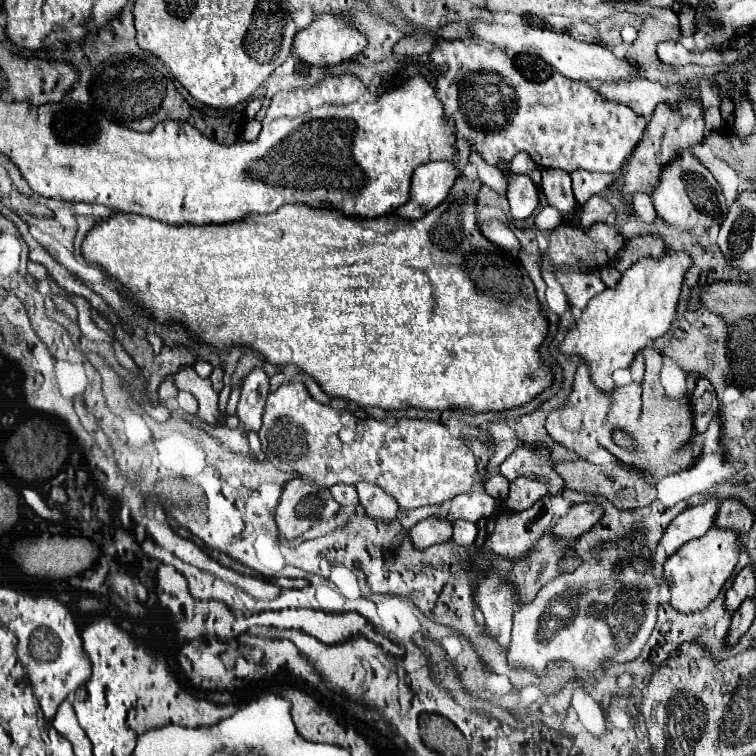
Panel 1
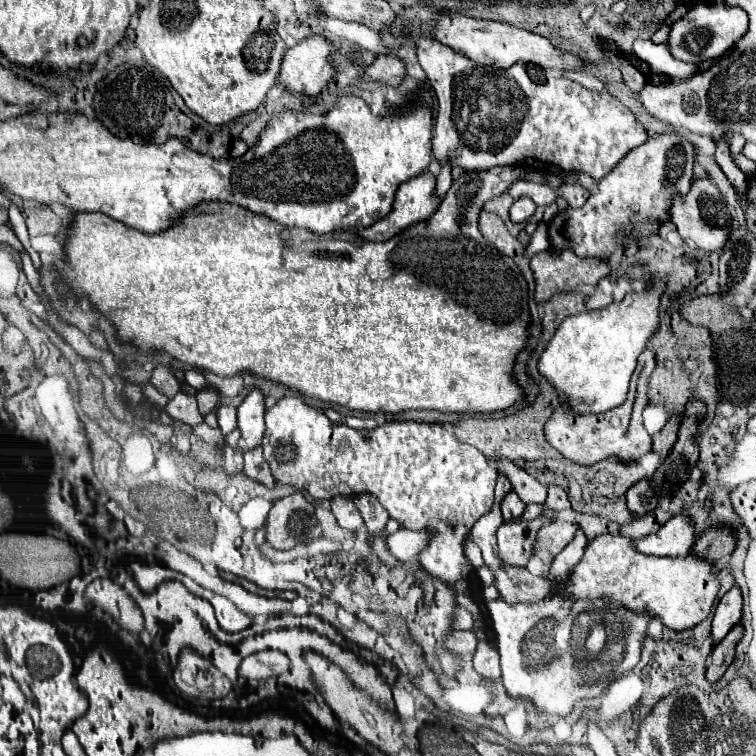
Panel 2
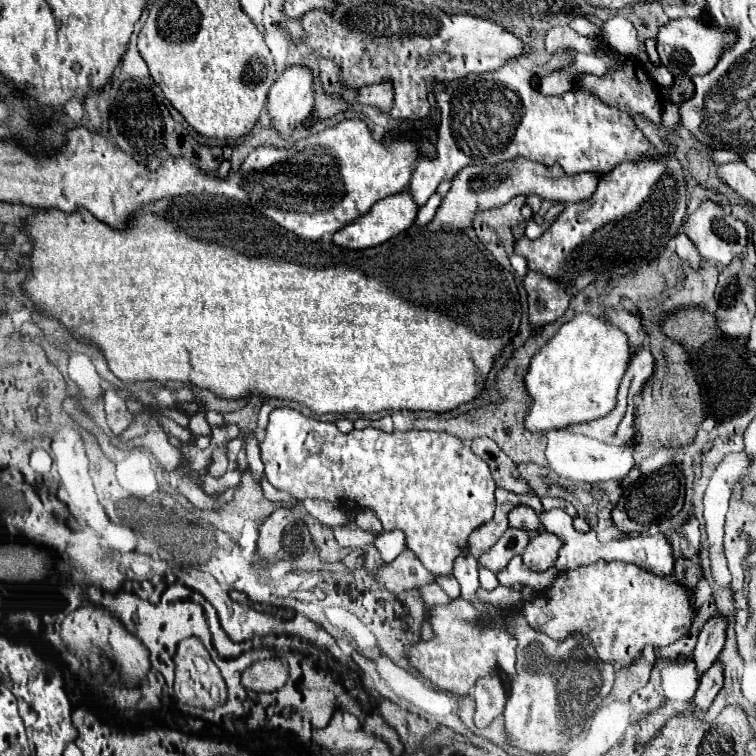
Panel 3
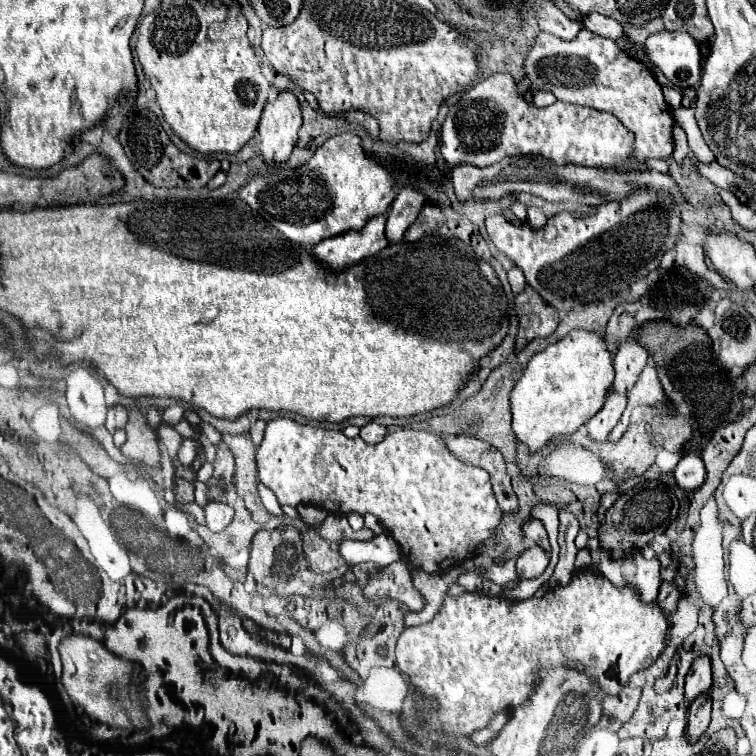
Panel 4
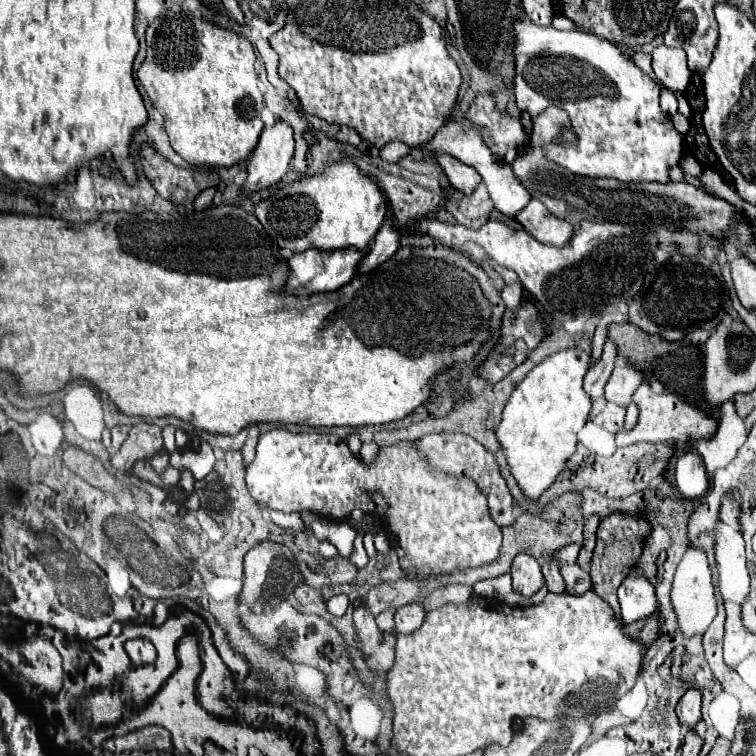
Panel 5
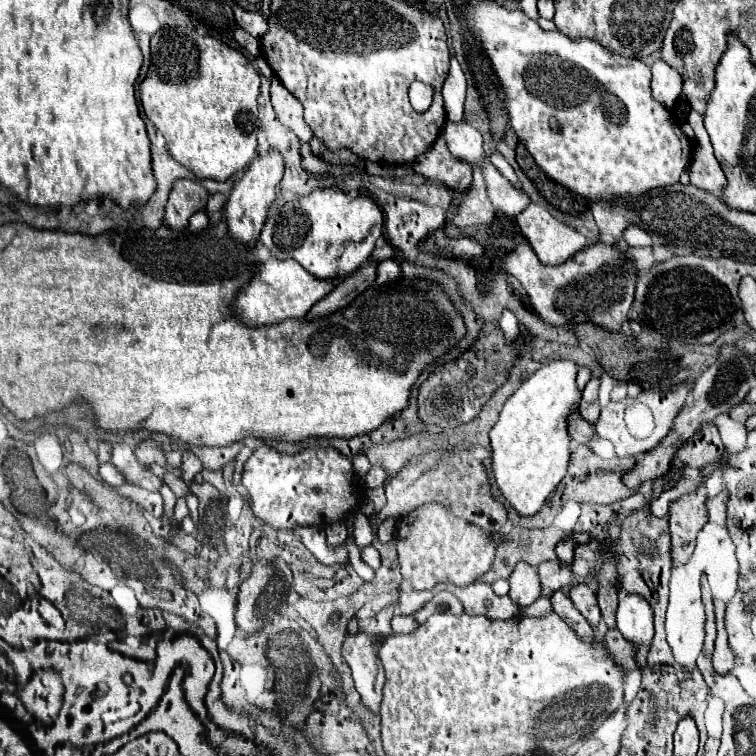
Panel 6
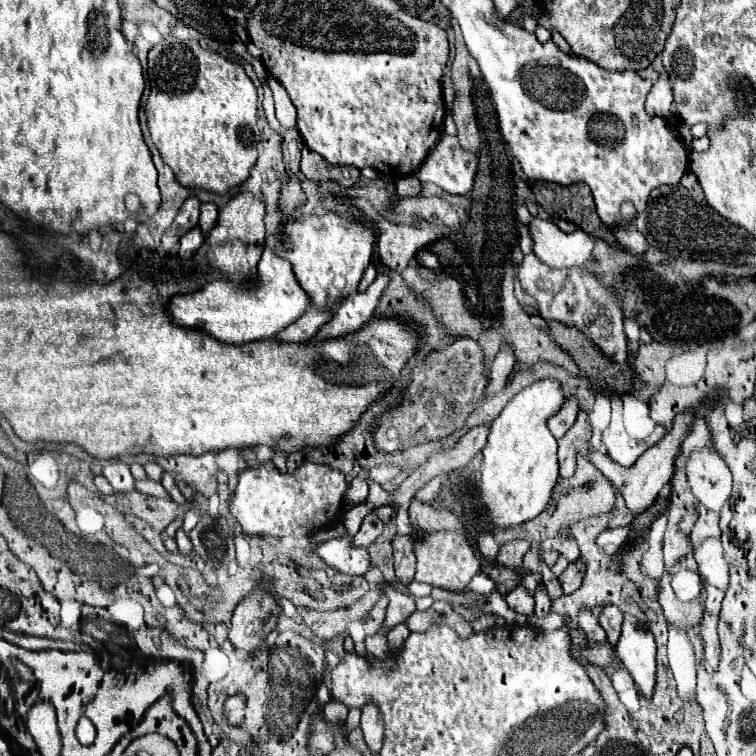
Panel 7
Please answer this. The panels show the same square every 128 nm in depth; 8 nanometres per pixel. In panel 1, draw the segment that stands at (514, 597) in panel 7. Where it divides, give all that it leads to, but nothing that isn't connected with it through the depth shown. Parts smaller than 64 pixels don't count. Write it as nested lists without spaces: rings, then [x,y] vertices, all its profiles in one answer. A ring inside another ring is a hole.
[[[582,502],[570,508],[570,512],[562,518],[558,518],[552,526],[550,532],[556,538],[564,538],[564,540],[576,540],[580,534],[588,532],[600,518],[602,518],[604,510],[600,504],[596,502]]]

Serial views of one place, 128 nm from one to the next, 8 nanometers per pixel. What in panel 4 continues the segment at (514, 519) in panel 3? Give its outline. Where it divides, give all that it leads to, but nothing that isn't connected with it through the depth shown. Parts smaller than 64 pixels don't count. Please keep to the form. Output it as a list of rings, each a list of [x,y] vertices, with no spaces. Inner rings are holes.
[[[528,518],[528,522],[522,526],[522,534],[526,536],[526,538],[530,538],[530,540],[534,540],[536,544],[540,544],[546,552],[550,552],[550,544],[548,544],[548,536],[546,536],[546,530],[544,530],[544,526],[542,526],[542,522],[540,520],[536,520],[536,518]]]

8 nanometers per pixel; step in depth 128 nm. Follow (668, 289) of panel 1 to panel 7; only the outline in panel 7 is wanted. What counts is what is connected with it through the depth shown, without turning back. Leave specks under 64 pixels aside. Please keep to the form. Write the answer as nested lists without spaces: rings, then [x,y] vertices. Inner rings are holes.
[[[542,378],[542,380],[526,386],[524,390],[520,390],[504,406],[500,416],[492,422],[488,442],[482,450],[484,452],[484,462],[482,462],[482,470],[480,470],[482,474],[476,484],[476,492],[474,492],[478,508],[484,512],[486,520],[492,526],[506,528],[506,526],[524,524],[546,508],[550,494],[558,482],[558,456],[556,456],[558,444],[556,444],[556,438],[552,436],[552,432],[548,430],[546,420],[552,418],[560,410],[562,402],[564,402],[564,394],[562,394],[560,382],[554,378]]]

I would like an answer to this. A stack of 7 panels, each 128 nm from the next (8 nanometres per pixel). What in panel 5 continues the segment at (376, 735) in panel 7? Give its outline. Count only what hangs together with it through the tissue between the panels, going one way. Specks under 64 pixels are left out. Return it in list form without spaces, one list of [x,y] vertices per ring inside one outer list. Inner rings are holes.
[[[360,604],[354,610],[354,622],[356,622],[358,638],[362,642],[362,650],[368,658],[370,668],[388,672],[394,664],[396,640],[392,640],[390,634],[382,634],[378,630],[378,626],[374,624],[374,616],[368,612],[366,604]]]

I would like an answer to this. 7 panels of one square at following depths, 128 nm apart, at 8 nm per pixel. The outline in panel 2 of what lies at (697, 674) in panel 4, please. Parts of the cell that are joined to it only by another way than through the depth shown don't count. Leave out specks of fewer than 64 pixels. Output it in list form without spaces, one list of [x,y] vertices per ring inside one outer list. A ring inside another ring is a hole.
[[[732,586],[718,602],[716,610],[714,610],[714,618],[712,618],[712,636],[714,636],[714,644],[718,644],[722,640],[722,636],[726,636],[732,626],[736,622],[740,622],[742,618],[742,592],[738,586]]]

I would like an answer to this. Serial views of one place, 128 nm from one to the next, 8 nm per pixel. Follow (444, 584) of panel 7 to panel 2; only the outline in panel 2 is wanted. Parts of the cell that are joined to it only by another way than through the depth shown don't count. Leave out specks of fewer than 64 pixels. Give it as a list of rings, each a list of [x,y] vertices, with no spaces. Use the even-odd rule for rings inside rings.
[[[282,396],[270,410],[266,410],[264,420],[266,432],[262,438],[262,450],[278,482],[290,484],[292,488],[308,492],[320,500],[330,500],[334,496],[354,496],[362,492],[378,496],[390,518],[402,522],[404,528],[428,530],[432,534],[428,548],[420,554],[422,566],[450,584],[462,580],[464,566],[468,564],[462,548],[464,536],[470,532],[478,516],[490,512],[498,476],[498,472],[488,466],[488,460],[484,460],[480,450],[456,440],[454,434],[432,422],[394,420],[375,430],[354,430],[346,424],[330,422],[322,410],[308,406],[296,396]]]

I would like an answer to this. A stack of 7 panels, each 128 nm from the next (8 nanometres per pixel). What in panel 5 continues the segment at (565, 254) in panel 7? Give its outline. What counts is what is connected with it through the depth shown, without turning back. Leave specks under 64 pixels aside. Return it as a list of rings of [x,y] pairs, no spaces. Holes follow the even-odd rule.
[[[532,198],[526,208],[522,212],[518,212],[516,220],[540,242],[546,244],[556,244],[556,246],[564,246],[570,238],[572,238],[572,224],[568,224],[562,218],[556,218],[548,212],[548,208]]]

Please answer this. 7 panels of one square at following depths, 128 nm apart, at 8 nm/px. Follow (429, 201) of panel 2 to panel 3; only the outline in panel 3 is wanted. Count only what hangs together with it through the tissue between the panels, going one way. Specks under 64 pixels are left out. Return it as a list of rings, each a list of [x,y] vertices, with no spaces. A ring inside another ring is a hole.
[[[408,190],[398,192],[398,194],[394,194],[394,196],[388,196],[388,198],[380,200],[380,204],[374,204],[368,214],[360,216],[360,220],[354,220],[352,224],[348,224],[348,226],[344,226],[340,232],[336,232],[336,234],[334,234],[334,244],[340,244],[340,246],[344,246],[344,248],[354,248],[354,250],[384,244],[384,242],[390,240],[392,236],[396,236],[396,234],[408,230],[408,228],[414,224],[416,214],[418,214],[418,204],[414,202],[412,194],[410,194]]]

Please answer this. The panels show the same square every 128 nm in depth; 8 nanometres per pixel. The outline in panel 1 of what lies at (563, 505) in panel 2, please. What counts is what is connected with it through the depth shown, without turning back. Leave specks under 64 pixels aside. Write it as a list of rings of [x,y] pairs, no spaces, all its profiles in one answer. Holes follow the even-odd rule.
[[[522,444],[518,446],[502,464],[500,474],[508,480],[518,476],[528,476],[534,480],[544,480],[548,484],[550,494],[558,494],[564,488],[560,474],[554,470],[554,462],[550,458],[548,448],[536,448]]]

